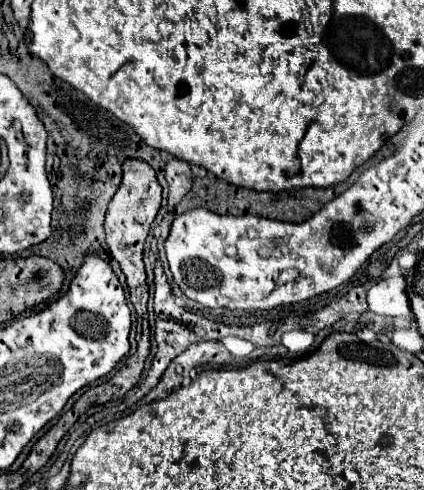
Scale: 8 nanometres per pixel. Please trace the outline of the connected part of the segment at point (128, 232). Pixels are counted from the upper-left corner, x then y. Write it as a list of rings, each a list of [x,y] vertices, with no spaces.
[[[130,160],[124,164],[124,178],[118,192],[112,196],[106,212],[106,244],[114,260],[118,260],[128,288],[148,288],[146,272],[144,272],[144,242],[150,232],[150,224],[154,222],[162,200],[162,188],[156,180],[156,172],[142,160]]]

